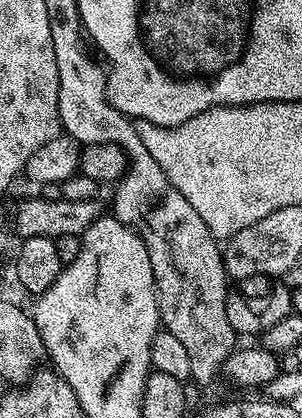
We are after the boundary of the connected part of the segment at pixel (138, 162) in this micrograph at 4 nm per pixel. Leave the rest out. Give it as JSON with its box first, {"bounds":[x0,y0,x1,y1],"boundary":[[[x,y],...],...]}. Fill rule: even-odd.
{"bounds":[57,49,230,336],"boundary":[[[87,49],[72,56],[57,56],[58,64],[58,116],[63,133],[69,134],[75,142],[90,144],[114,144],[120,146],[124,153],[126,169],[123,178],[115,183],[116,195],[112,198],[111,217],[122,224],[131,226],[146,244],[150,256],[150,268],[154,268],[156,299],[160,305],[160,321],[163,329],[174,336],[182,336],[190,330],[204,330],[204,318],[226,318],[226,300],[230,289],[230,279],[224,271],[224,256],[218,240],[206,228],[206,220],[194,212],[194,204],[170,184],[166,172],[158,168],[158,160],[146,152],[146,144],[138,136],[133,119],[118,112],[108,99],[108,76],[105,67],[91,58]]]}

